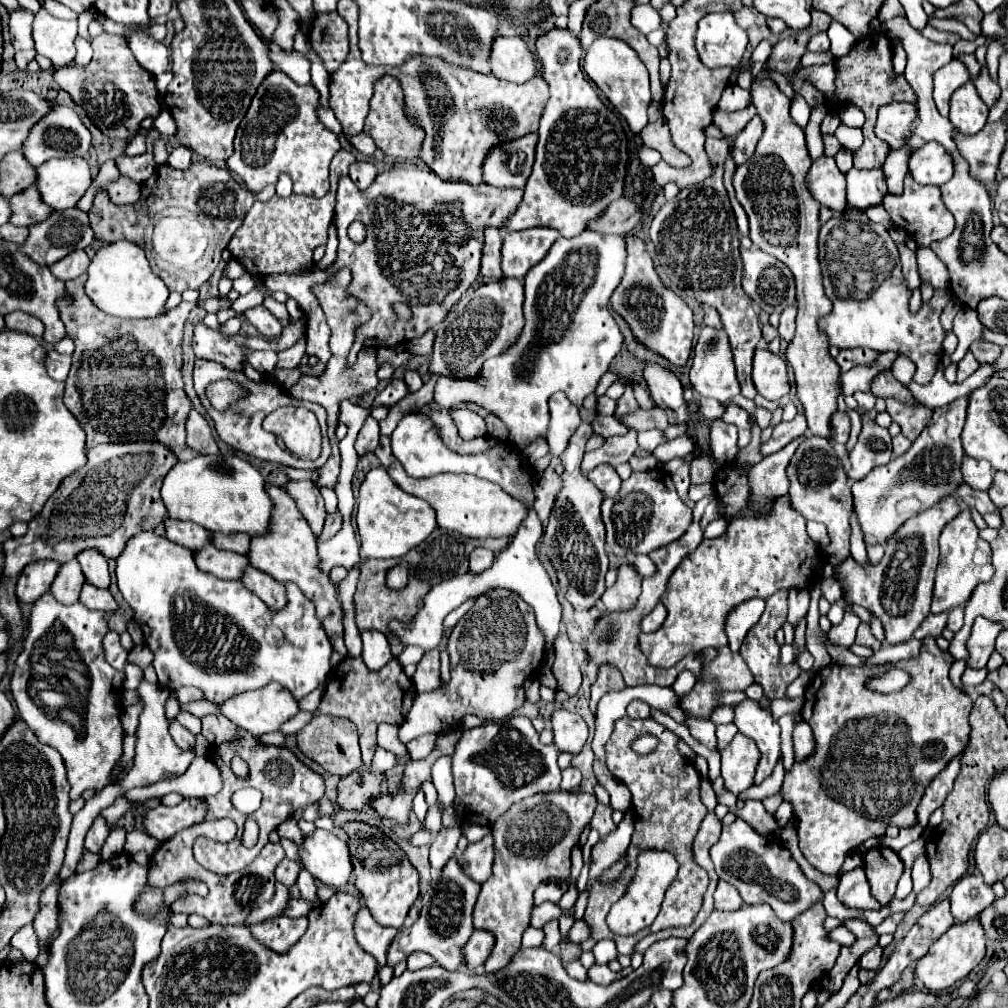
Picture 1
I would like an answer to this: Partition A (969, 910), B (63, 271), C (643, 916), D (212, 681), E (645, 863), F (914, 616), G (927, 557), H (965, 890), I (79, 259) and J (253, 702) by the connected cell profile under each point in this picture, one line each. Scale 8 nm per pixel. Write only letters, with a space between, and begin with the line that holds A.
A H
B I
C E
D
F G
J

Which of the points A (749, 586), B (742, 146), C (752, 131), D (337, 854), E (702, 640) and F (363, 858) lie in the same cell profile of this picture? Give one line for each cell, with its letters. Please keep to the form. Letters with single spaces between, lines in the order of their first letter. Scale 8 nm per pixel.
A E
B C
D
F

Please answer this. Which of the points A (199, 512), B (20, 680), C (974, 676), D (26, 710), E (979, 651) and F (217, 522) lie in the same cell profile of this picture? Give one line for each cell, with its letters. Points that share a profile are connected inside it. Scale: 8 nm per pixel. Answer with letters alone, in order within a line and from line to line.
A F
B D
C
E

